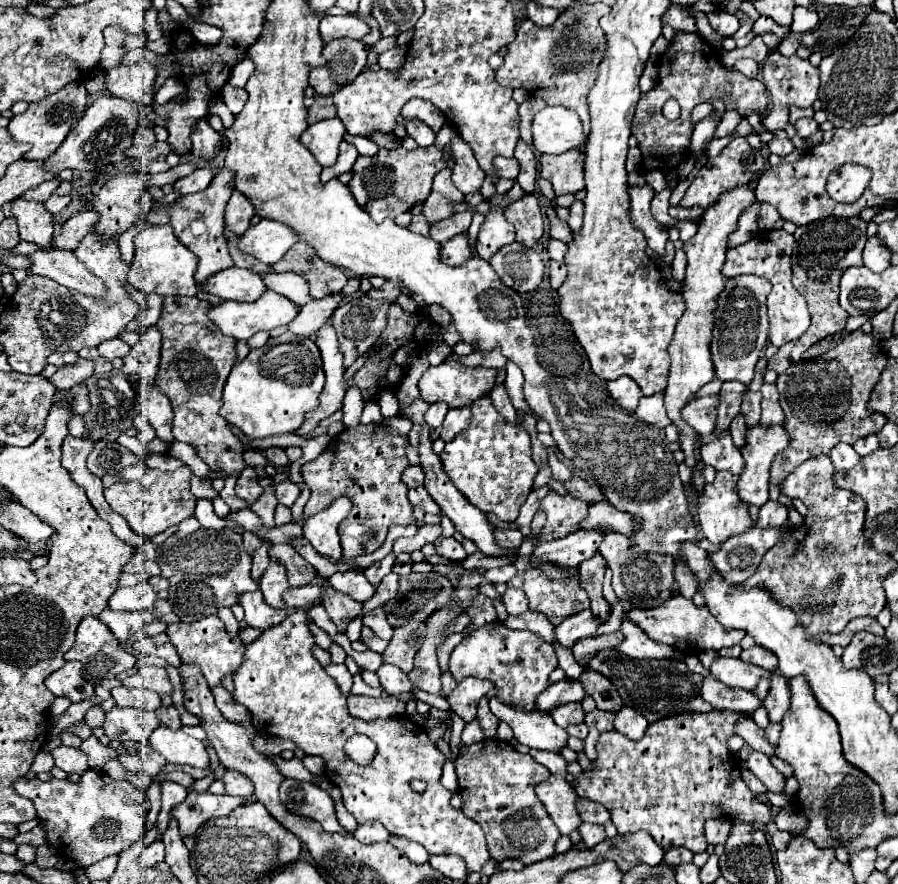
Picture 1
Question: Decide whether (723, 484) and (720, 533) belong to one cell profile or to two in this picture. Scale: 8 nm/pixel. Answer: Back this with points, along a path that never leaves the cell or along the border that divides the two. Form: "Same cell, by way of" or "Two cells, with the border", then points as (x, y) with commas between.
Same cell, by way of (722, 502)

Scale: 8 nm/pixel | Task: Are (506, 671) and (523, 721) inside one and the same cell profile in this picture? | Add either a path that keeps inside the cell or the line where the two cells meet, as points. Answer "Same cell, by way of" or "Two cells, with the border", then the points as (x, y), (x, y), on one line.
Two cells, with the border (495, 697), (498, 698), (500, 702), (508, 704), (508, 706), (513, 706), (518, 710), (530, 711), (535, 709)

